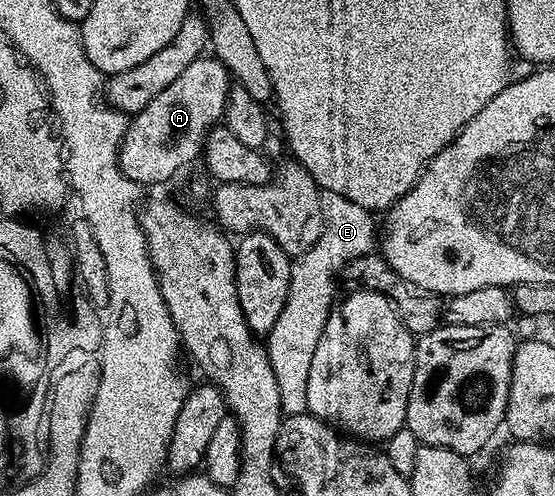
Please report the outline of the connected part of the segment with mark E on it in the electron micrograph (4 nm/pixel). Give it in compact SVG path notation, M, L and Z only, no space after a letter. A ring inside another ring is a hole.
M322 190L319 198L323 212L323 230L314 247L292 260L285 307L265 337L273 375L277 375L277 389L281 391L283 412L287 415L307 412L309 366L313 363L317 343L321 343L321 331L325 331L325 323L337 301L335 281L337 285L337 278L343 269L355 259L361 259L366 253L372 252L377 245L376 214L372 210L345 199L345 195L337 195L337 191Z

